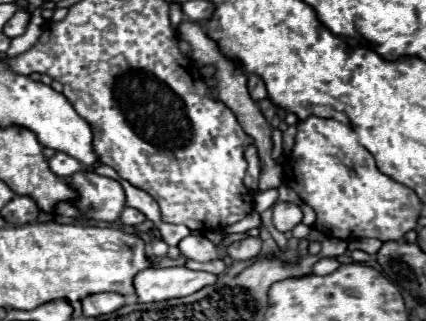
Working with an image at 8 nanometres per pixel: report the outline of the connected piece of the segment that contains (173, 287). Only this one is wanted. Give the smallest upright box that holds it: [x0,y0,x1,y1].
[134,267,218,303]

